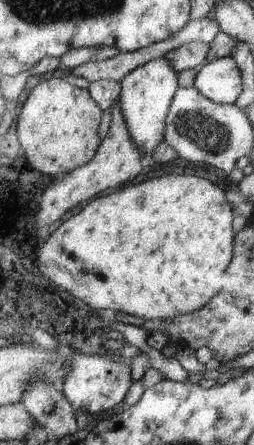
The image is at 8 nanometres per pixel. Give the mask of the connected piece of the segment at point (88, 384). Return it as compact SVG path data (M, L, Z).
M66 349L66 354L72 369L60 388L75 410L87 411L89 415L96 417L97 414L112 410L118 403L122 403L133 383L131 367L126 365L126 359L116 361L116 358L78 353L72 349Z

